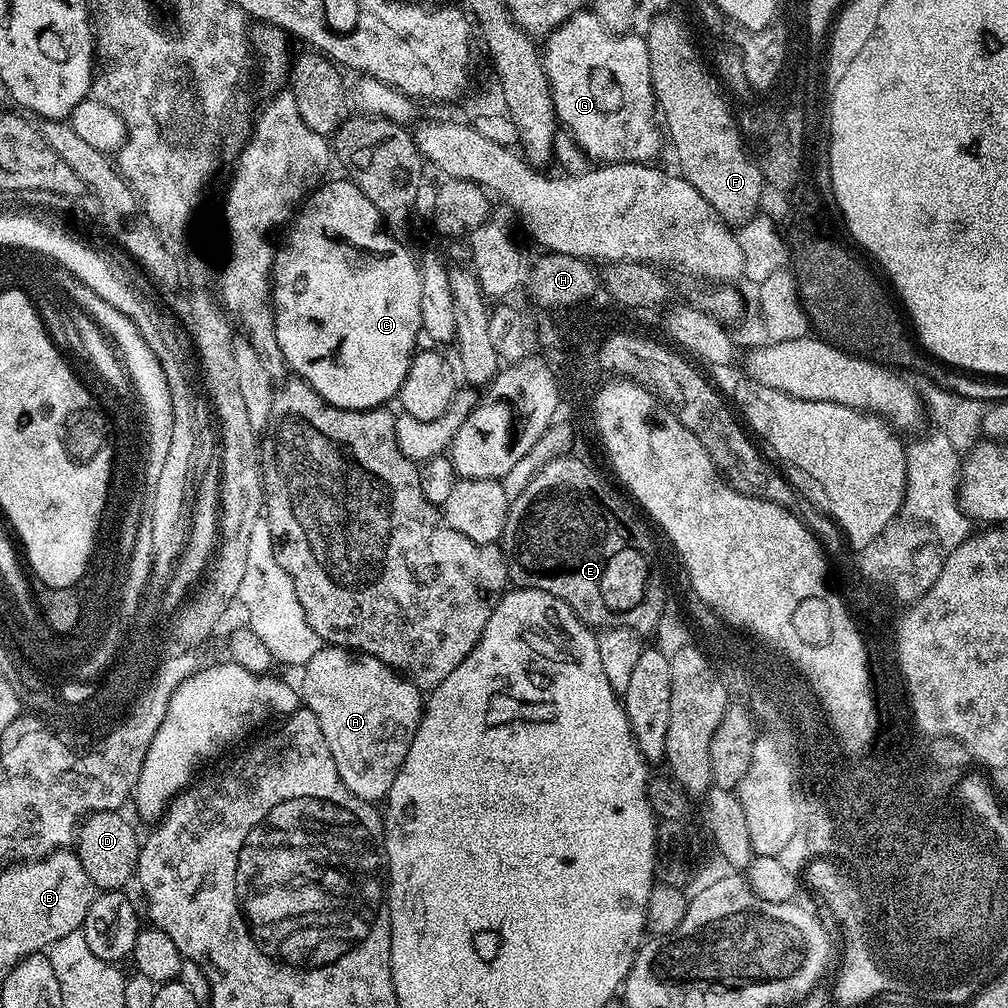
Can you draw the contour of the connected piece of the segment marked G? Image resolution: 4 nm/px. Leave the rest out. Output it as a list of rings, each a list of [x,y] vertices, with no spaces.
[[[581,10],[548,33],[542,44],[556,119],[568,127],[567,135],[587,159],[600,166],[648,164],[660,152],[662,128],[652,93],[648,42],[636,35],[611,32],[595,12]]]

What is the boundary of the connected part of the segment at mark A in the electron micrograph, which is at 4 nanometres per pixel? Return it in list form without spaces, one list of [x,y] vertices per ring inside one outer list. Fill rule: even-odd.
[[[335,646],[322,647],[318,654],[314,654],[314,658],[310,658],[310,662],[303,666],[302,673],[304,673],[304,677],[301,678],[300,684],[298,683],[298,691],[302,697],[303,707],[310,709],[314,718],[318,718],[318,722],[322,726],[322,734],[326,738],[326,746],[330,746],[330,754],[334,754],[334,762],[338,766],[338,774],[342,778],[342,782],[346,782],[346,786],[351,792],[358,794],[358,798],[369,802],[383,801],[388,795],[402,762],[406,762],[406,754],[410,750],[410,742],[414,742],[414,734],[420,730],[420,717],[426,707],[420,689],[414,687],[408,681],[407,676],[401,676],[389,664],[382,663],[378,658],[357,654],[349,649]]]

